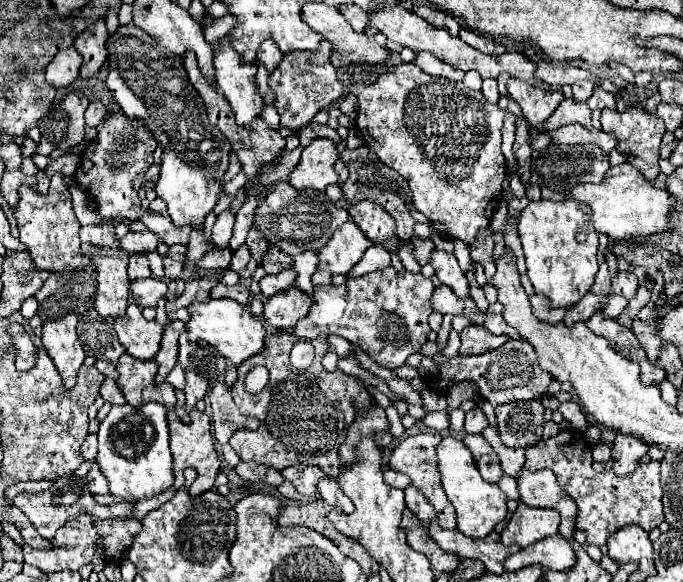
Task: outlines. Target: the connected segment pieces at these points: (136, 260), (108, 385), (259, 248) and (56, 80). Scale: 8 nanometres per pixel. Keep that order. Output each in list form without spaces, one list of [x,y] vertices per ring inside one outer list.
[[[133,254],[129,258],[129,278],[137,280],[137,278],[149,278],[151,270],[149,270],[149,262],[145,256],[141,254]]]
[[[109,378],[101,384],[101,398],[103,398],[105,402],[109,402],[111,406],[115,406],[115,404],[125,404],[125,402],[127,402],[125,396],[119,392],[117,382],[115,382],[115,380],[109,380]]]
[[[253,226],[250,228],[245,244],[248,246],[249,250],[251,250],[251,254],[253,254],[253,258],[257,260],[257,264],[261,264],[261,260],[263,260],[263,254],[267,252],[267,242],[265,242],[265,238],[263,238],[263,234],[258,230],[255,230]]]
[[[73,46],[65,48],[57,52],[51,64],[45,68],[47,84],[51,84],[53,88],[69,88],[77,80],[79,68],[81,68],[79,52]]]

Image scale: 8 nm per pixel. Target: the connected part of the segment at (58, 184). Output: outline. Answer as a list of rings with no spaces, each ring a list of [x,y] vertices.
[[[55,174],[51,178],[51,186],[45,196],[29,186],[21,186],[15,218],[19,226],[19,240],[27,246],[27,252],[37,268],[49,272],[73,272],[89,264],[89,260],[79,250],[81,224],[77,222],[77,216],[71,208],[71,194],[63,184],[63,174]]]

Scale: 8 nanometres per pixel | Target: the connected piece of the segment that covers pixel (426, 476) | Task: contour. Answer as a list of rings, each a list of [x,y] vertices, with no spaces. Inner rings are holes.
[[[417,434],[417,436],[407,436],[405,440],[401,440],[397,444],[397,448],[393,450],[391,454],[391,460],[389,460],[389,468],[397,470],[397,472],[403,472],[411,478],[413,486],[417,486],[425,498],[431,502],[431,506],[435,508],[437,512],[437,522],[441,528],[455,528],[455,510],[451,506],[451,502],[447,500],[445,496],[445,490],[441,486],[441,478],[439,478],[439,470],[437,470],[437,446],[441,442],[441,434]]]

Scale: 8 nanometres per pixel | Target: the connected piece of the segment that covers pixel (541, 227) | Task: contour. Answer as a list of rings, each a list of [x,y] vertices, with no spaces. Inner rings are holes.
[[[575,200],[531,202],[521,212],[517,230],[525,252],[527,276],[535,292],[545,294],[551,300],[553,308],[575,306],[591,290],[595,274],[599,270],[598,233],[591,226],[589,206]]]

